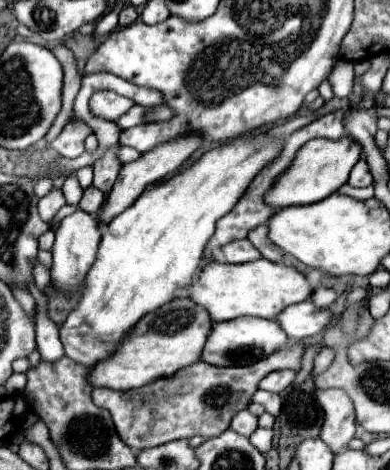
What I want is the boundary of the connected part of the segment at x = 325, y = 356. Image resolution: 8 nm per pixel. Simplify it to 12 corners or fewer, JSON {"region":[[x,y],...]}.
{"region":[[322,347],[314,359],[314,375],[322,373],[334,359],[332,349]]}

